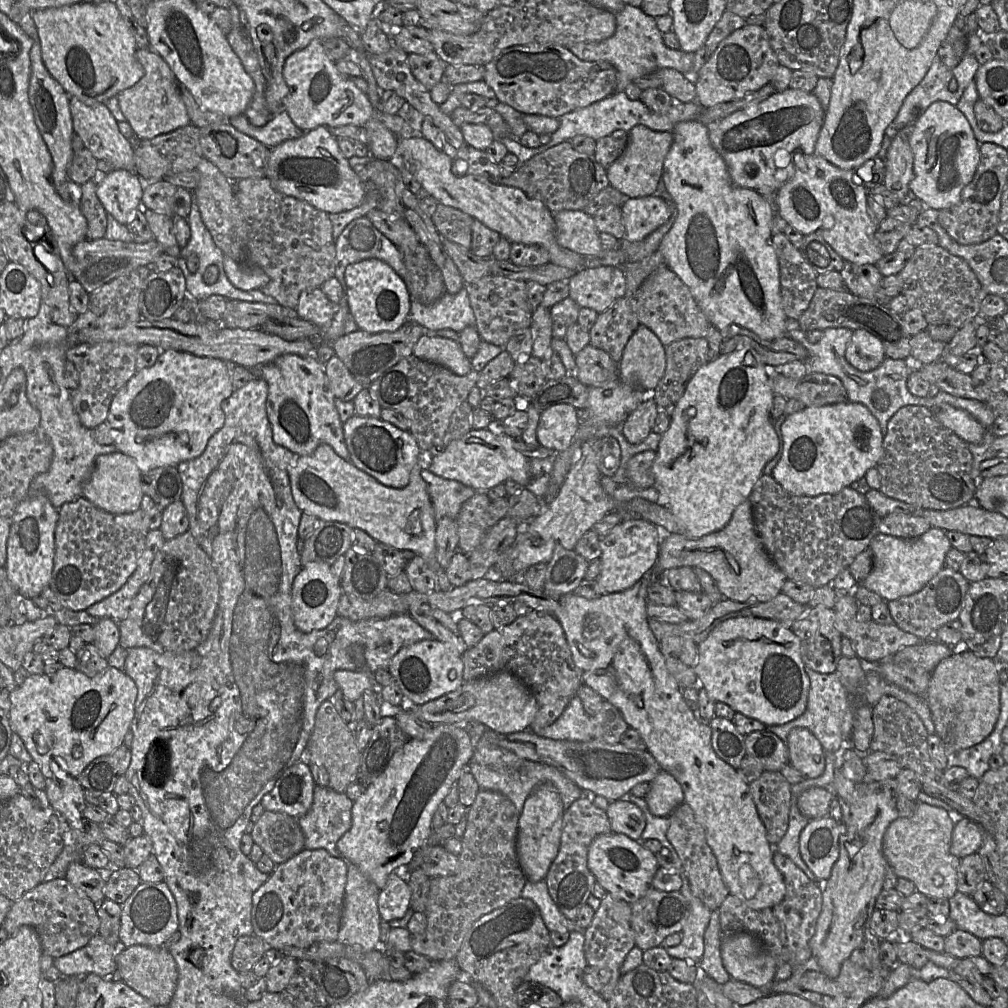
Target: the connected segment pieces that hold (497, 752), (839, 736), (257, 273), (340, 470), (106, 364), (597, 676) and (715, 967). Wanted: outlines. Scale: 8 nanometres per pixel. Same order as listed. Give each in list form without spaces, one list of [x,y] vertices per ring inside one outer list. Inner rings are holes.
[[[483,736],[474,749],[467,769],[473,774],[481,790],[495,791],[505,795],[513,802],[519,814],[522,812],[524,803],[529,795],[536,787],[543,784],[549,784],[557,790],[564,810],[583,796],[582,789],[555,767],[520,758],[513,752],[495,745]]]
[[[805,665],[810,680],[810,689],[805,712],[791,722],[782,725],[766,725],[768,731],[776,734],[786,742],[789,732],[797,727],[807,728],[820,741],[826,752],[836,753],[845,745],[850,745],[853,731],[853,712],[848,692],[839,678],[839,672],[830,674],[819,673]]]
[[[224,254],[224,268],[229,281],[238,289],[250,291],[266,286],[270,278],[265,271],[254,265],[241,263]]]
[[[320,444],[312,454],[298,456],[289,468],[289,479],[293,499],[298,508],[320,520],[335,521],[347,524],[352,529],[365,531],[378,543],[384,543],[400,551],[411,550],[422,557],[435,575],[435,591],[449,591],[452,588],[445,570],[436,558],[435,534],[437,522],[433,505],[428,493],[427,484],[421,477],[421,470],[428,468],[428,452],[420,454],[418,462],[410,472],[410,479],[404,488],[393,488],[381,484],[375,478],[358,469],[349,460],[338,456],[327,444]]]
[[[109,341],[77,343],[67,349],[66,360],[74,364],[79,376],[79,385],[71,391],[71,400],[85,427],[96,429],[101,423],[106,422],[113,397],[137,372],[135,363],[139,346]]]
[[[640,578],[622,592],[601,595],[596,599],[568,593],[556,598],[560,607],[554,617],[564,631],[573,661],[582,673],[583,684],[619,709],[629,727],[639,732],[661,770],[671,774],[682,786],[684,802],[692,808],[697,822],[705,832],[706,841],[716,857],[729,893],[751,909],[772,909],[783,900],[786,892],[783,876],[773,862],[775,846],[767,840],[766,829],[758,815],[749,784],[737,769],[715,753],[710,726],[699,720],[695,711],[688,706],[681,687],[666,666],[659,641],[648,626],[648,587],[649,582]]]
[[[719,912],[711,914],[709,925],[704,935],[704,953],[698,964],[702,974],[714,979],[718,984],[724,985],[731,976],[725,969],[721,956],[722,930],[719,920]]]

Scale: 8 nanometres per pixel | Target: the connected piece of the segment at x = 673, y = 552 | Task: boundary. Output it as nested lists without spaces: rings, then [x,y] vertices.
[[[749,498],[735,508],[730,521],[721,530],[700,538],[690,538],[684,534],[672,533],[662,539],[660,541],[659,554],[656,563],[660,569],[660,576],[663,571],[676,567],[689,566],[692,568],[702,568],[714,579],[724,598],[737,602],[769,601],[782,592],[782,586],[787,580],[786,575],[769,557],[757,535],[752,505]]]

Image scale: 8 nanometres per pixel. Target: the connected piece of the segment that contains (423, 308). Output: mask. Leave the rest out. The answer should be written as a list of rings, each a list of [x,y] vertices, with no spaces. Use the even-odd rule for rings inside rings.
[[[466,286],[456,294],[445,293],[431,305],[412,299],[407,322],[419,324],[428,332],[450,329],[459,333],[468,326],[475,327],[476,319]]]

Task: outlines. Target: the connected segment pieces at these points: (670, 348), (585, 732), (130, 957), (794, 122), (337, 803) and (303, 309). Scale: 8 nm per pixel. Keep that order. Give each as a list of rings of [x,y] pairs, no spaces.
[[[683,338],[665,346],[666,368],[663,378],[648,394],[659,408],[674,405],[699,368],[709,362],[705,338]]]
[[[576,696],[553,724],[536,734],[543,738],[572,742],[588,742],[594,738],[591,716],[585,712],[581,700]]]
[[[133,945],[125,947],[122,951],[116,951],[117,970],[122,981],[137,993],[148,999],[153,1005],[167,1006],[172,1000],[178,980],[176,962],[164,946],[150,947],[145,945]]]
[[[788,88],[774,92],[766,100],[747,109],[736,111],[709,127],[714,149],[725,161],[732,182],[739,187],[762,192],[778,191],[794,174],[793,156],[801,151],[815,153],[816,141],[823,124],[825,110],[814,93]]]
[[[317,786],[309,811],[298,818],[305,837],[305,849],[324,849],[342,858],[337,848],[339,839],[350,829],[353,801],[345,793]]]
[[[320,287],[303,291],[296,307],[301,319],[315,324],[321,330],[325,330],[330,325],[335,310],[336,306],[330,302]]]

